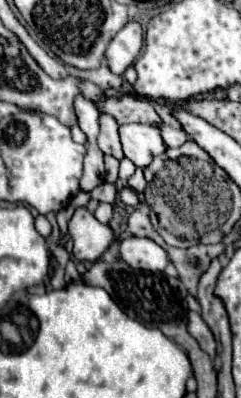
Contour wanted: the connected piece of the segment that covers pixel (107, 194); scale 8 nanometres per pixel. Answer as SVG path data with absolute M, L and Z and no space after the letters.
M102 183L102 185L94 187L94 189L90 191L90 199L114 203L114 199L116 199L116 185L112 185L112 183Z

